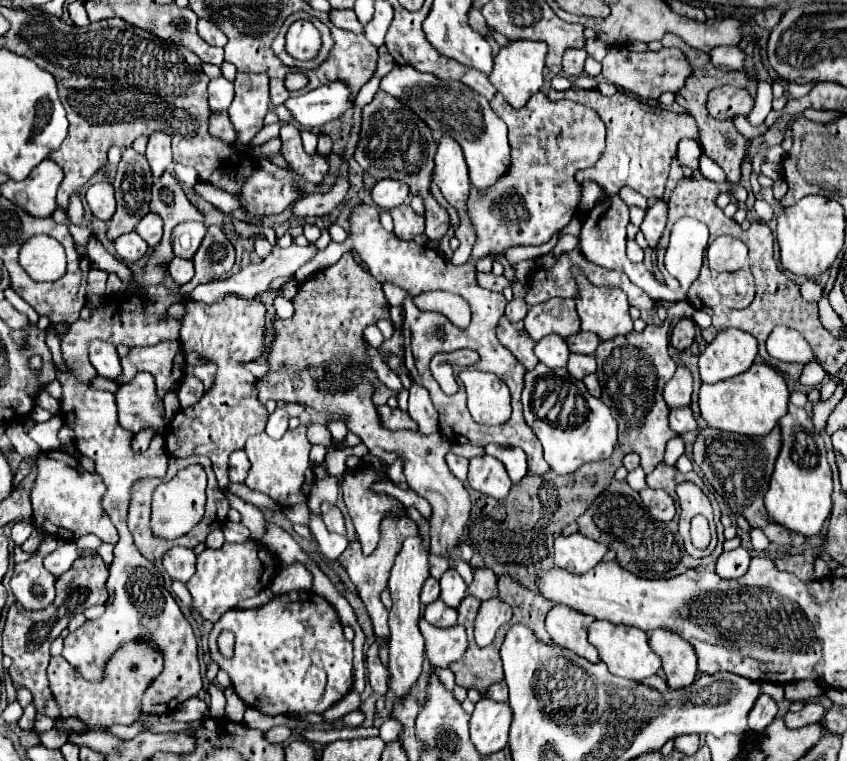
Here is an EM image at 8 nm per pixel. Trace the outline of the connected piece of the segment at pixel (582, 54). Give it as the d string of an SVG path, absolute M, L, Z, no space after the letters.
M566 50L564 54L564 62L562 62L562 70L568 78L576 78L582 74L584 70L584 60L586 60L586 50Z

